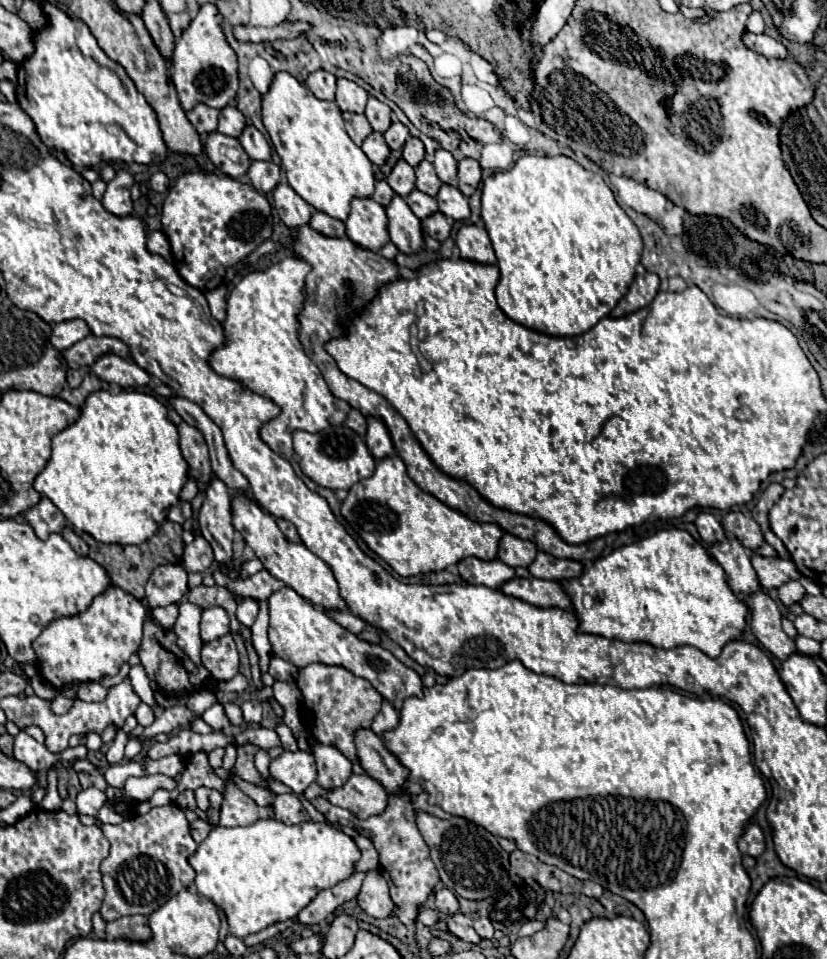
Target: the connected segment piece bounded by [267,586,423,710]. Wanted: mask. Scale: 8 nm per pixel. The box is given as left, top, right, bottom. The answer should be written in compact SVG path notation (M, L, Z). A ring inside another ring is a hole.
M285 586L273 592L267 604L269 604L269 642L273 646L275 656L293 662L297 668L305 668L313 662L343 666L355 676L369 680L373 688L395 710L401 710L405 698L423 694L423 682L415 670L407 668L403 662L399 662L391 652L387 652L379 644L363 642L355 634L335 624L323 610L305 602L293 588Z

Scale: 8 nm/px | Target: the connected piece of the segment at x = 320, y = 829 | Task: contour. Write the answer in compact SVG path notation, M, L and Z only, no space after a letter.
M275 818L257 820L245 828L223 828L215 826L211 834L199 844L197 852L189 858L195 868L197 892L211 898L219 908L225 910L229 932L237 938L257 934L269 924L295 918L321 890L333 888L355 874L355 862L359 860L359 848L353 838L343 834L339 828L327 822L301 822L287 826Z

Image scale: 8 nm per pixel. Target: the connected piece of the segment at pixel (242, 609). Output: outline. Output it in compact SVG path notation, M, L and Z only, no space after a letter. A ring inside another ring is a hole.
M243 598L237 608L237 620L243 626L251 626L257 618L257 612L259 612L259 602L255 598Z

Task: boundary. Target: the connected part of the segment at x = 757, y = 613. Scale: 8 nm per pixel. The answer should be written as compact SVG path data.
M755 592L749 596L747 606L751 608L751 630L757 640L781 662L797 652L795 642L781 628L781 614L777 604L765 594Z

